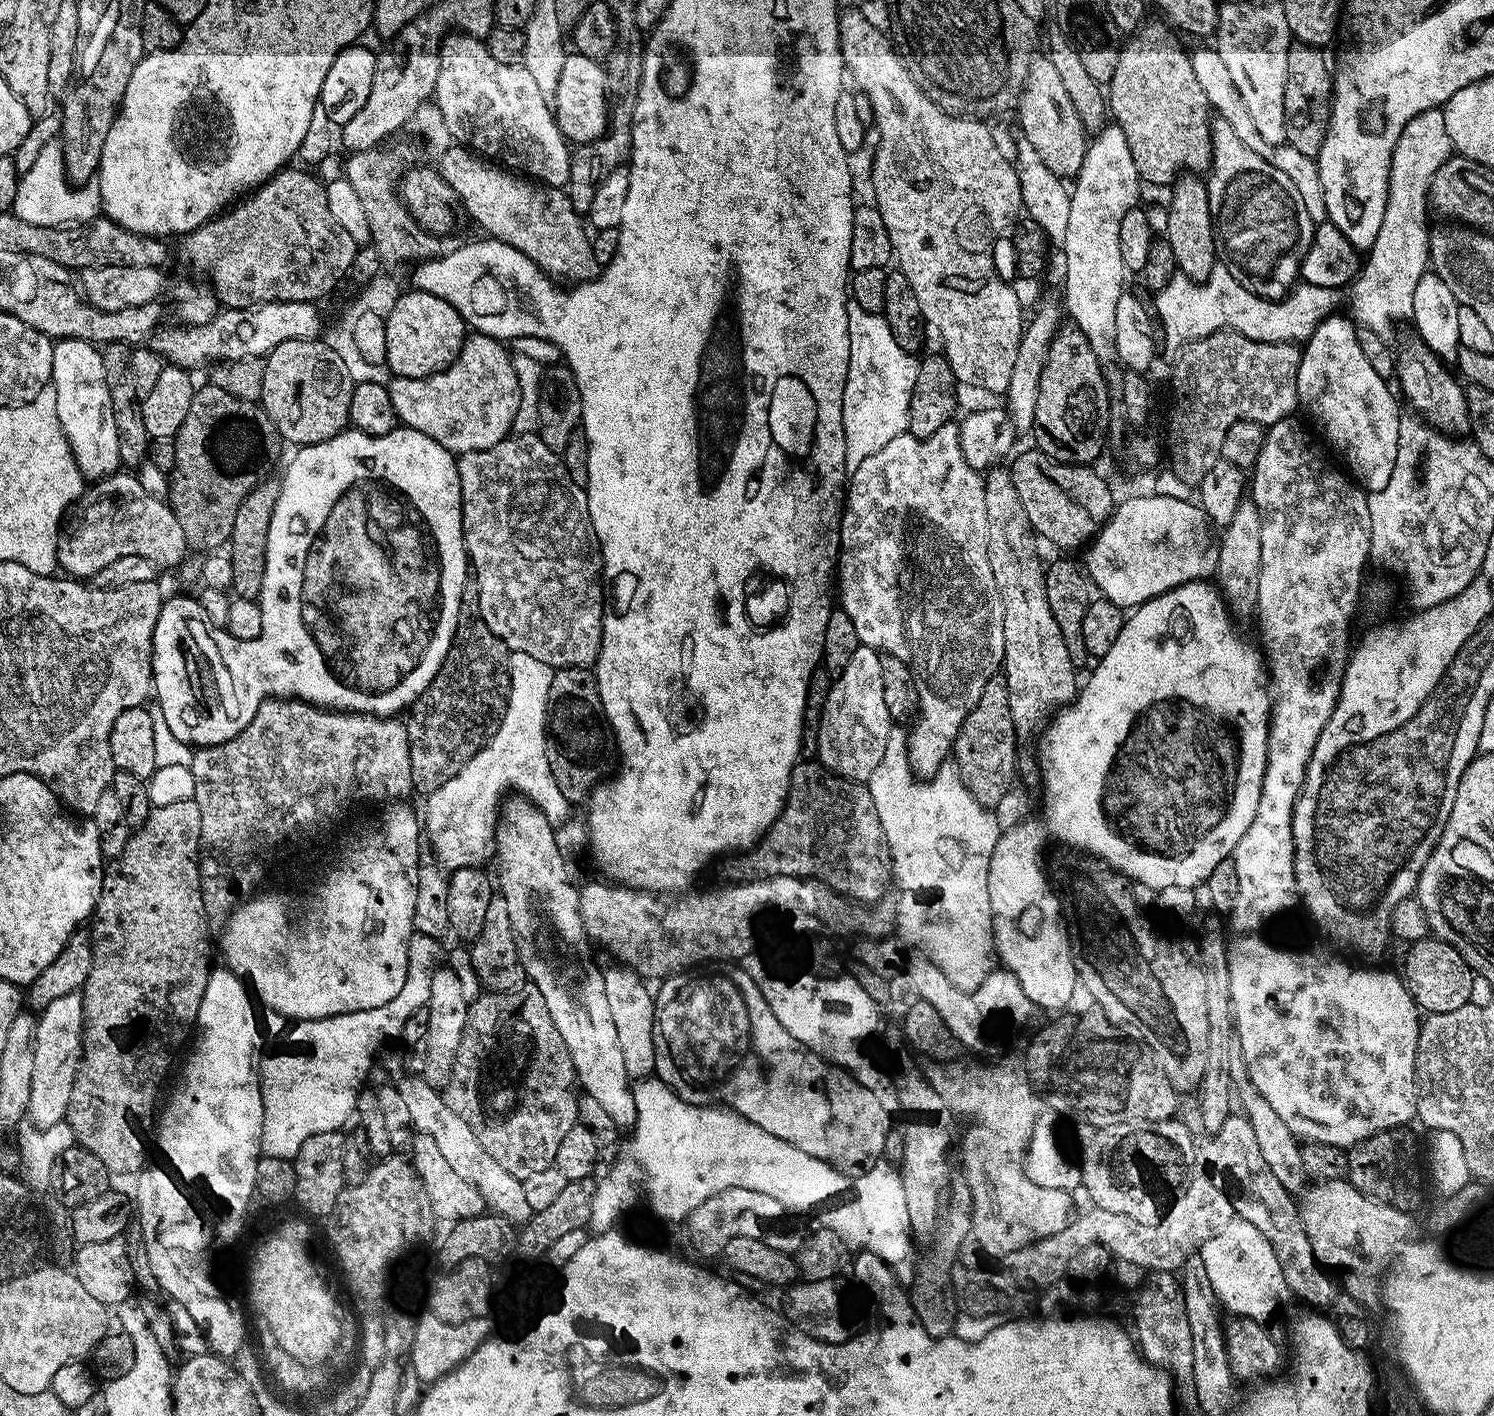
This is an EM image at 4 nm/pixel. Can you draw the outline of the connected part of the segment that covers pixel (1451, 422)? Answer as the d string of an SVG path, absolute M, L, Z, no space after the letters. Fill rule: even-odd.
M1412 338L1412 340L1406 341L1405 344L1401 346L1400 352L1398 348L1398 351L1395 353L1395 358L1396 374L1394 380L1395 383L1400 383L1401 389L1399 388L1399 391L1402 393L1402 396L1402 391L1404 391L1405 398L1412 403L1411 411L1419 416L1425 424L1439 432L1443 432L1445 436L1453 438L1467 437L1469 433L1472 432L1471 415L1468 412L1466 388L1458 379L1457 373L1453 371L1447 363L1444 363L1443 360L1437 357L1419 338Z

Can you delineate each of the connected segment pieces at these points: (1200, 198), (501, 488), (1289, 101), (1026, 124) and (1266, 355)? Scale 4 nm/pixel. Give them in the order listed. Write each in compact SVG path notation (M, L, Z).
M1181 174L1171 185L1172 201L1167 201L1169 228L1166 239L1174 250L1177 269L1197 282L1205 280L1218 263L1216 230L1214 227L1214 204L1208 195L1207 183L1199 175Z
M521 432L509 434L502 442L486 450L459 453L456 469L460 483L460 505L462 506L462 530L464 531L464 549L468 552L471 571L478 582L478 602L486 626L508 648L509 653L521 652L546 662L553 670L558 668L588 668L595 665L596 651L600 649L600 623L604 621L606 611L606 588L602 583L602 565L600 550L592 534L592 523L588 509L588 493L579 484L575 484L566 474L563 459L542 442L539 434Z
M1293 43L1286 54L1286 143L1301 154L1315 157L1322 150L1322 142L1326 142L1326 130L1330 126L1332 113L1333 69L1324 61L1324 52L1319 47Z
M1037 55L1030 66L1028 82L1020 96L1019 112L1023 139L1028 140L1034 150L1038 150L1038 158L1050 166L1054 175L1061 178L1075 177L1090 154L1090 136L1084 131L1082 118L1078 118L1078 110L1074 110L1070 93L1065 89L1054 62L1050 62L1047 55Z
M1225 330L1223 332L1215 332L1209 336L1203 336L1197 340L1192 340L1189 344L1184 345L1175 357L1176 365L1172 368L1172 405L1168 408L1168 460L1170 471L1179 480L1180 483L1189 486L1199 486L1202 478L1206 478L1206 470L1210 470L1210 466L1214 466L1214 462L1218 462L1222 458L1222 441L1226 438L1226 430L1230 430L1230 426L1234 426L1234 422L1239 420L1252 420L1255 424L1261 426L1270 426L1279 420L1289 419L1293 415L1292 411L1298 408L1298 366L1300 365L1301 349L1295 343L1289 342L1258 342L1246 338L1240 332Z

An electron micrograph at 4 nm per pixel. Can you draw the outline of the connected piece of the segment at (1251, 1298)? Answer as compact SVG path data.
M1235 1218L1230 1226L1224 1227L1222 1234L1202 1245L1198 1254L1206 1265L1207 1277L1219 1303L1225 1309L1228 1307L1233 1317L1268 1322L1280 1299L1288 1292L1288 1283L1282 1278L1282 1266L1278 1266L1270 1242L1266 1242L1250 1222Z

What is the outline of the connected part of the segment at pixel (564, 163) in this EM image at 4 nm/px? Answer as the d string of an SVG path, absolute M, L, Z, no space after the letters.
M449 34L440 45L440 65L434 103L442 110L442 122L457 145L473 152L505 169L528 178L538 178L539 183L550 188L564 188L570 178L570 144L556 124L553 109L547 103L532 104L534 89L530 70L520 64L503 64L490 55L485 41L479 36Z

